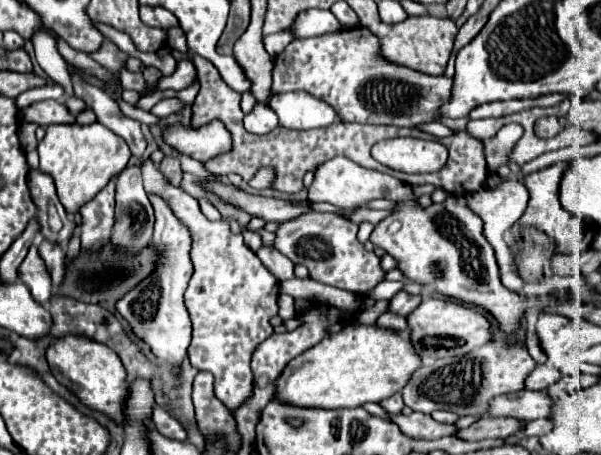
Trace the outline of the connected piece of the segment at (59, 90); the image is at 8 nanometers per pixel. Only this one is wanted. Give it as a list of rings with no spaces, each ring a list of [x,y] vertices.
[[[46,85],[43,87],[33,88],[21,93],[16,98],[18,109],[24,109],[37,101],[46,99],[59,99],[64,94],[64,89],[60,85]]]

